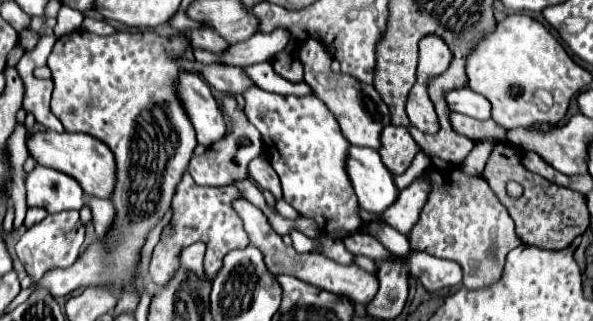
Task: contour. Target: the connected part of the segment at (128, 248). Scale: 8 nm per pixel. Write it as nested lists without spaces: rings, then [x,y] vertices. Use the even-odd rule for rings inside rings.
[[[73,31],[55,41],[53,51],[47,59],[47,67],[53,73],[55,91],[53,91],[53,111],[63,123],[65,131],[89,133],[101,139],[113,153],[119,169],[119,181],[115,185],[115,209],[117,219],[115,225],[103,243],[91,245],[75,265],[67,269],[51,269],[39,279],[39,287],[47,289],[53,297],[65,297],[75,289],[85,289],[91,285],[117,285],[125,287],[131,269],[137,265],[139,249],[145,243],[147,233],[155,223],[159,223],[171,207],[171,197],[175,193],[175,185],[181,181],[193,149],[197,145],[195,129],[191,127],[189,115],[181,103],[177,93],[177,81],[183,69],[179,67],[179,59],[183,53],[191,49],[191,39],[183,31],[175,35],[157,35],[153,31],[125,33],[117,31],[107,37],[99,37],[87,31]]]

